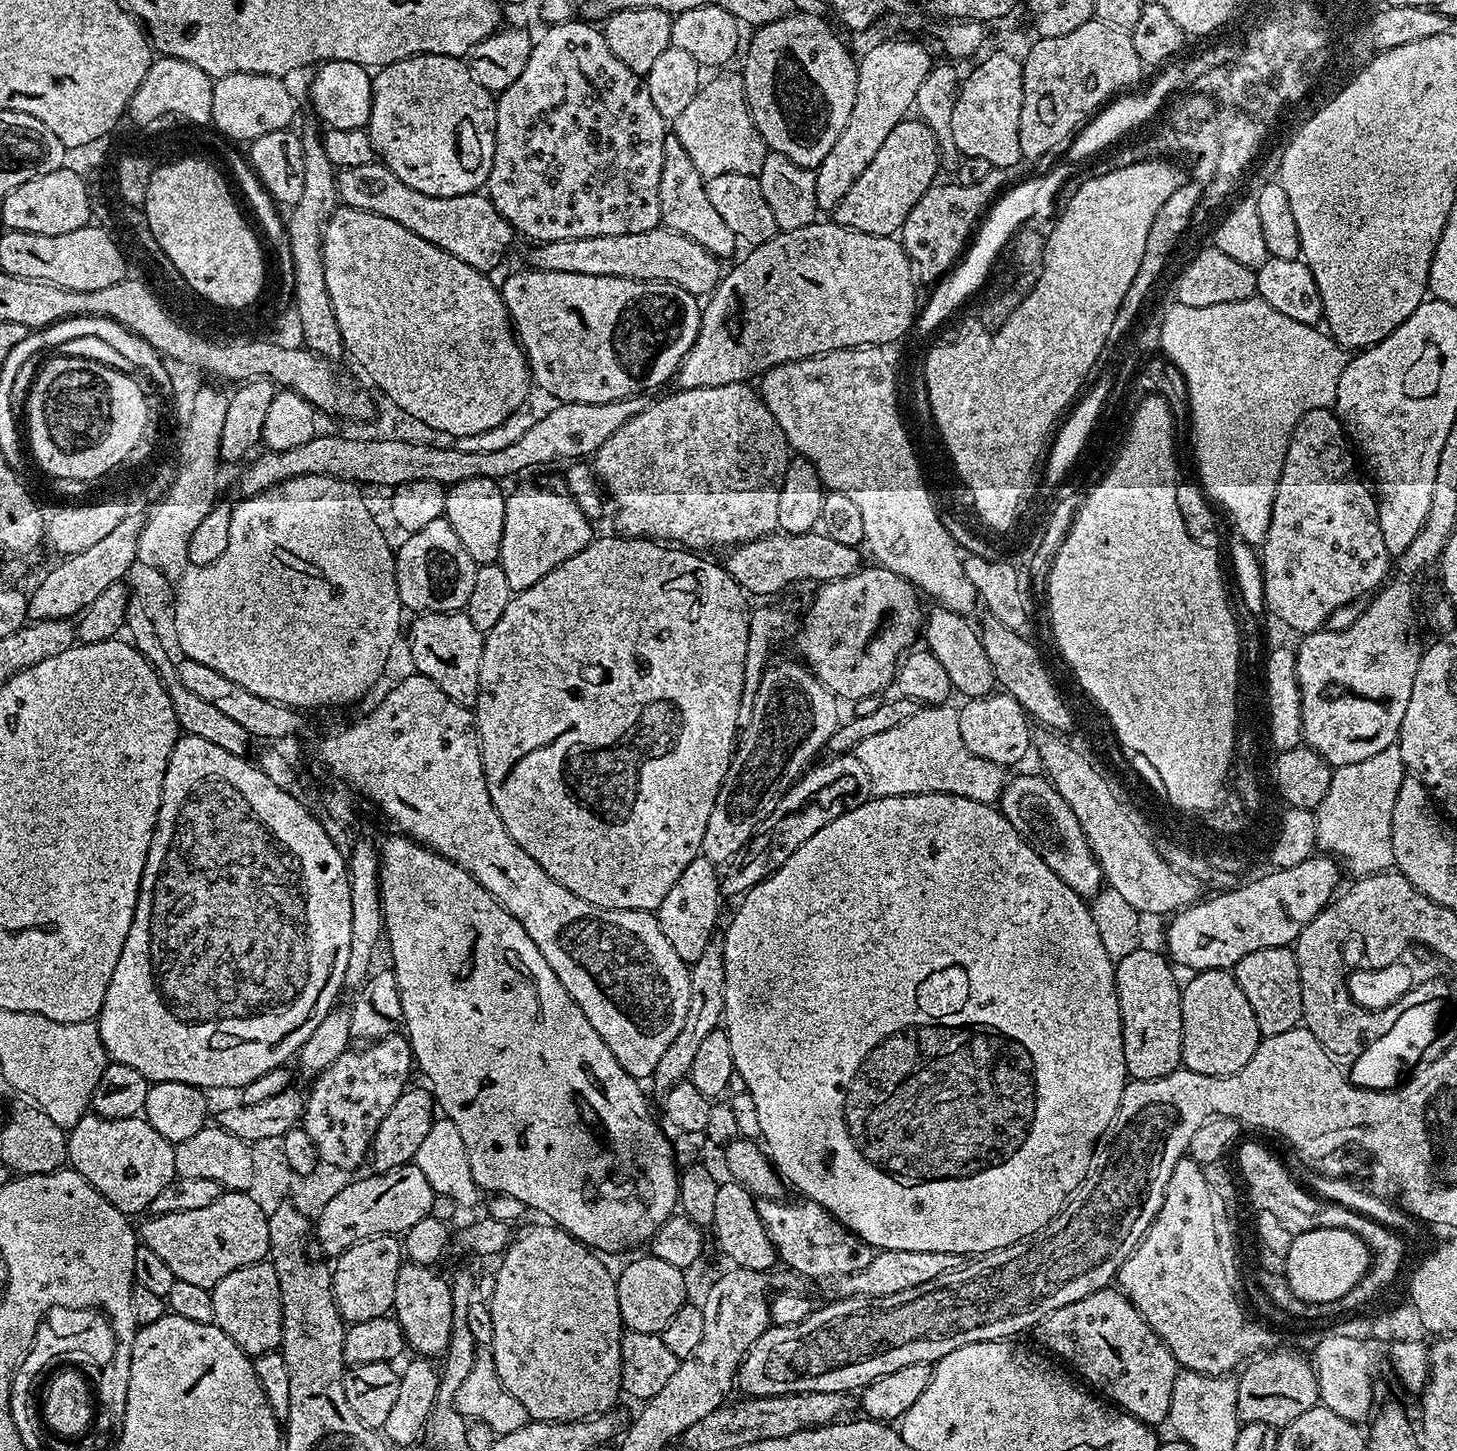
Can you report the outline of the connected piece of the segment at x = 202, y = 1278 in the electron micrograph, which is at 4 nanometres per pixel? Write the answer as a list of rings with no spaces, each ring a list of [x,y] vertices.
[[[221,1191],[220,1197],[203,1210],[182,1210],[182,1214],[149,1215],[144,1225],[139,1225],[138,1236],[143,1247],[154,1250],[166,1266],[182,1282],[191,1282],[193,1286],[202,1286],[211,1290],[226,1274],[234,1274],[234,1270],[242,1270],[242,1266],[261,1263],[269,1255],[270,1226],[269,1213],[248,1197],[247,1192]]]

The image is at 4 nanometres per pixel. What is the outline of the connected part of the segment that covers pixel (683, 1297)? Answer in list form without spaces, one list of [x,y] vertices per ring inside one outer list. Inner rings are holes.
[[[651,1254],[632,1260],[616,1276],[618,1310],[625,1329],[630,1332],[659,1333],[678,1314],[678,1310],[689,1299],[688,1284],[684,1281],[685,1269],[670,1266],[662,1258]]]

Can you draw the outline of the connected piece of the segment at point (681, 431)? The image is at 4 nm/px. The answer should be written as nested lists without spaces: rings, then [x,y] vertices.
[[[737,382],[726,386],[706,386],[694,390],[685,388],[672,390],[669,396],[664,396],[661,400],[654,401],[653,404],[652,401],[645,403],[642,414],[634,414],[634,418],[630,418],[630,422],[626,422],[624,426],[618,426],[618,430],[614,430],[614,434],[610,434],[610,438],[606,438],[606,442],[602,442],[602,446],[594,454],[594,461],[596,460],[594,471],[611,507],[612,504],[616,507],[615,531],[617,533],[657,542],[671,542],[673,545],[683,546],[688,550],[704,550],[700,548],[728,550],[737,544],[745,544],[777,531],[778,494],[782,490],[782,478],[790,463],[790,449],[782,426],[778,426],[774,414],[770,414],[759,391],[753,385],[751,388],[750,385],[751,383],[748,382]]]

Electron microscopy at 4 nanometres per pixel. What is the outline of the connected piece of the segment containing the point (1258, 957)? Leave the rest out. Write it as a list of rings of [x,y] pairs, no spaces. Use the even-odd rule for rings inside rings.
[[[1291,947],[1254,950],[1254,954],[1246,954],[1246,958],[1236,963],[1234,975],[1238,986],[1242,986],[1242,994],[1246,994],[1246,1002],[1250,1002],[1250,1010],[1254,1010],[1261,1037],[1286,1034],[1286,1030],[1301,1023],[1302,982],[1298,978],[1296,953]]]

